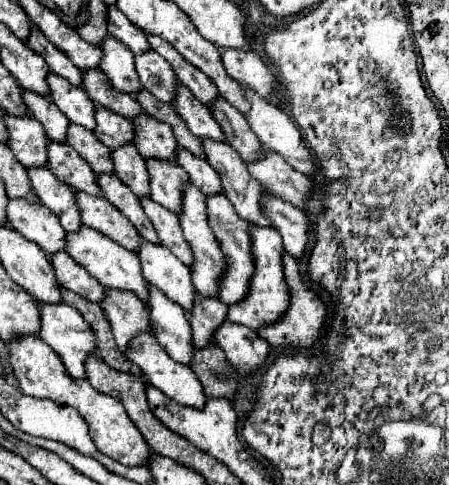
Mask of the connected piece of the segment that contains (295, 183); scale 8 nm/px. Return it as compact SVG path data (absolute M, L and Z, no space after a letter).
M263 151L257 161L247 163L247 169L271 195L281 197L295 207L303 207L303 201L309 197L311 181L303 173L291 169L279 153Z

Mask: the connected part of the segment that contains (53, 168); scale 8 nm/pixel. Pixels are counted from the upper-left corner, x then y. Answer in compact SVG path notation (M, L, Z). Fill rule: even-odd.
M49 141L47 155L49 155L47 167L59 181L71 185L77 191L87 189L85 193L89 193L89 195L101 195L101 189L95 183L93 169L89 169L89 165L81 159L79 153L73 151L73 147L69 147L67 143Z

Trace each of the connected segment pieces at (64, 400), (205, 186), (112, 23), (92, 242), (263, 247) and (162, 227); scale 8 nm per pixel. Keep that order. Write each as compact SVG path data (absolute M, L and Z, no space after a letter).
M35 335L15 337L7 341L5 347L9 349L9 363L13 367L13 375L19 381L19 389L23 393L33 397L47 397L61 405L75 407L79 415L87 421L91 439L101 453L129 467L145 465L145 457L149 457L149 447L117 399L95 391L87 379L73 379L67 373L59 355Z
M179 147L175 153L175 161L177 161L177 165L181 165L187 171L189 181L193 185L197 185L205 195L221 193L221 181L217 177L217 171L213 167L209 167L209 163L203 157L197 157L197 155L189 153L187 149Z
M107 5L107 31L111 37L119 39L125 47L129 47L129 51L133 51L135 55L149 49L145 33L135 27L115 5Z
M81 225L79 231L65 235L65 251L89 273L93 275L103 287L115 287L115 289L127 289L139 295L141 301L145 301L145 279L141 275L139 259L133 251L127 251L123 245L117 245L113 239L105 237L103 233L97 233L95 229L89 229L87 225Z
M249 225L249 239L251 239L251 255L253 255L255 271L249 279L247 295L241 299L241 303L229 305L227 317L233 323L241 323L241 325L247 325L249 329L257 331L261 325L269 325L285 313L285 309L289 305L289 289L285 285L283 265L281 265L281 253L283 253L281 235L273 227Z
M139 197L139 203L141 203L145 215L151 219L151 223L153 223L153 227L157 231L159 243L163 247L167 247L185 265L191 265L193 257L191 257L189 245L187 245L187 241L185 241L185 237L181 233L181 225L177 221L177 215L169 213L165 207L157 205L149 197Z

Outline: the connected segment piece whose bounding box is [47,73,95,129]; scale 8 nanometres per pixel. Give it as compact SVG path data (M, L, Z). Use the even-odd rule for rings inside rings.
M47 73L47 85L49 85L49 97L67 115L71 123L83 125L85 129L93 129L95 103L81 87L71 85L63 77L57 77L55 73Z

